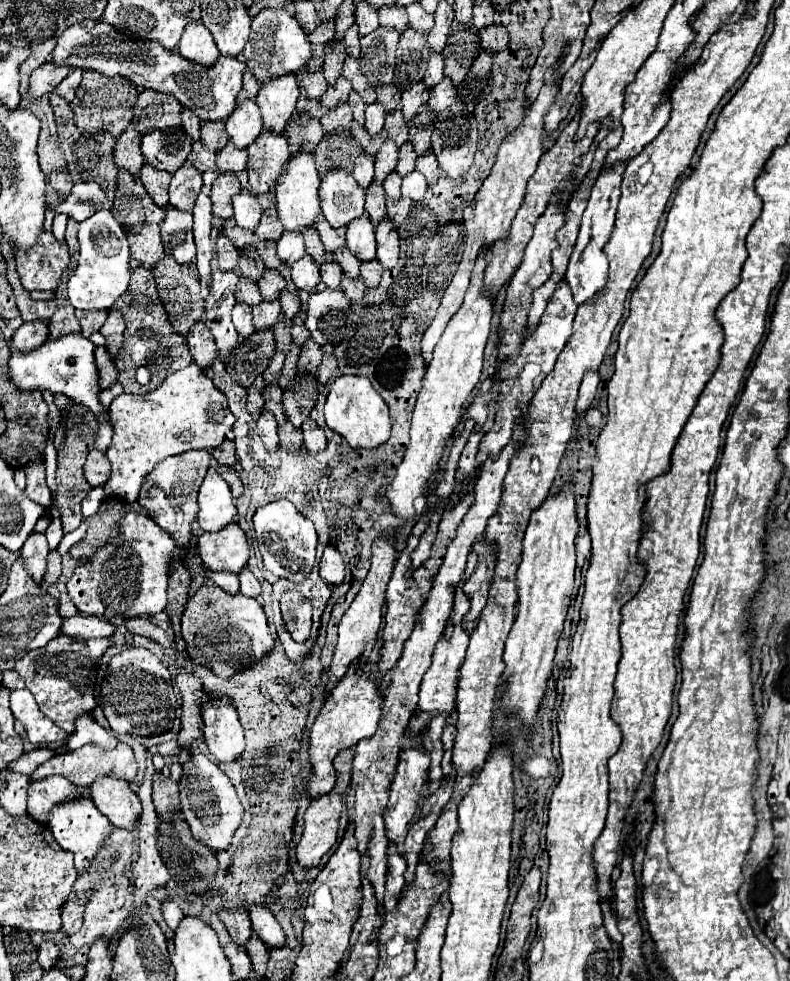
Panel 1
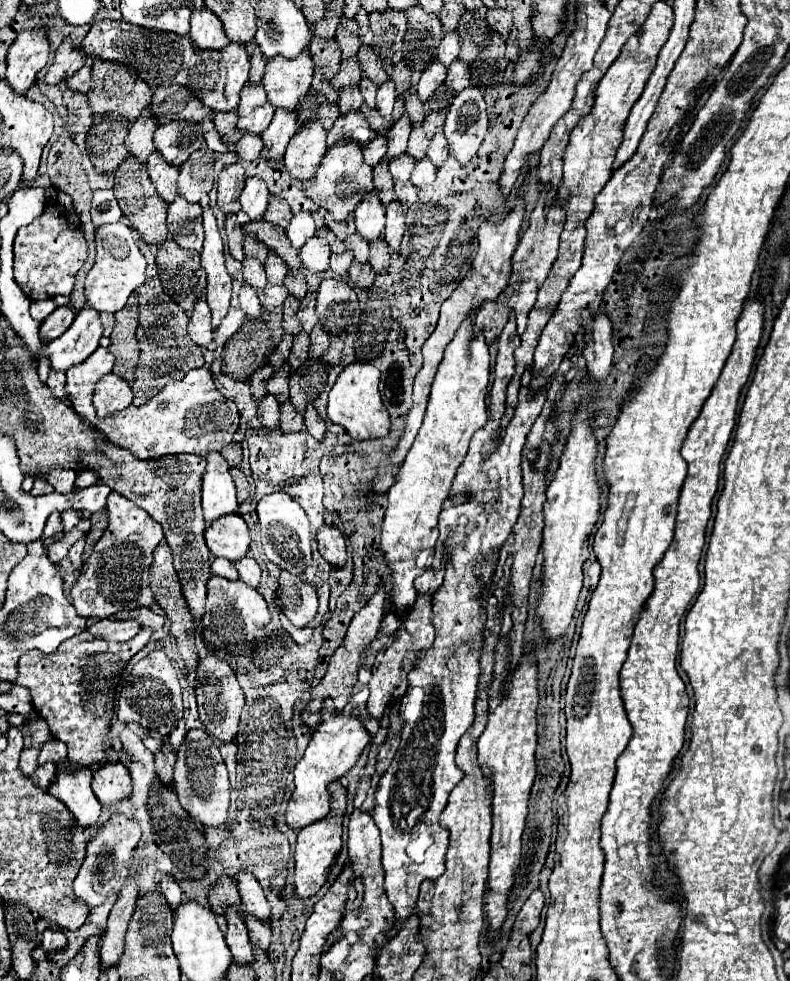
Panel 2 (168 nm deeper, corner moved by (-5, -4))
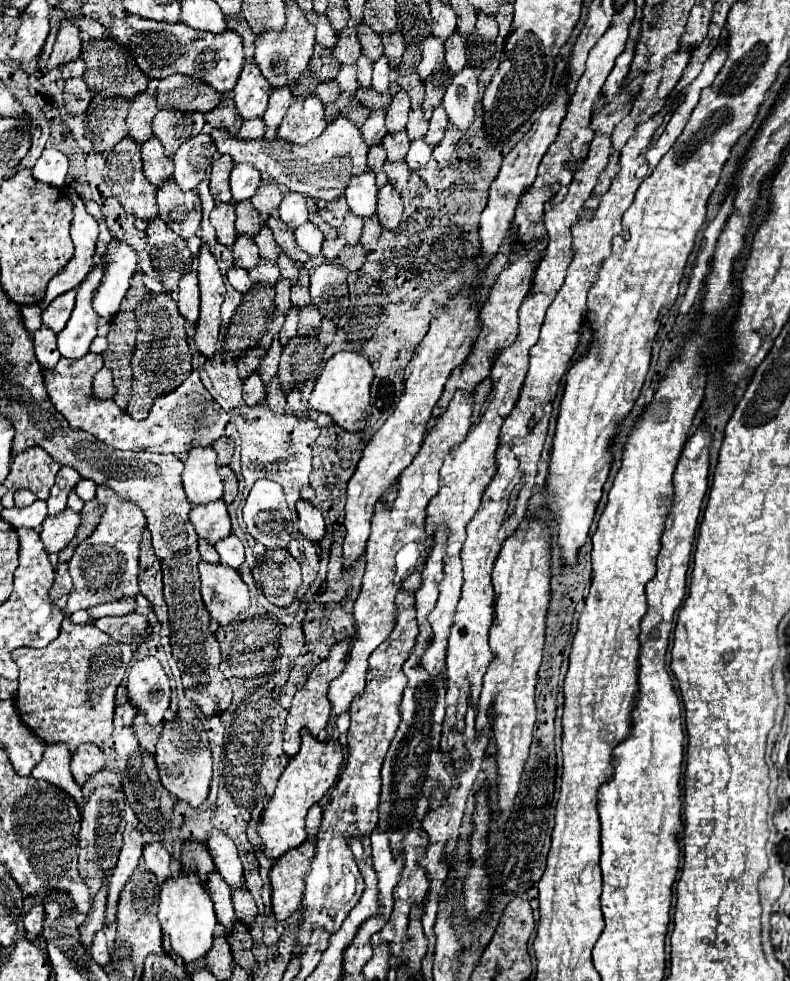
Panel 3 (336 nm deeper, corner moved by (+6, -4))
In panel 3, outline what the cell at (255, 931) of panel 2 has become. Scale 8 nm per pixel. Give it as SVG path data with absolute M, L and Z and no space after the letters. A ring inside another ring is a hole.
M245 887L239 889L239 891L233 891L233 907L235 907L235 915L237 915L239 923L243 923L245 927L255 925L257 907L255 907L255 901L253 901L251 893Z

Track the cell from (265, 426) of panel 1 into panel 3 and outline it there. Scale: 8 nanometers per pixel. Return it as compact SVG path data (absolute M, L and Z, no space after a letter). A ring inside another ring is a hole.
M253 371L249 379L243 383L243 399L249 407L257 407L265 403L265 385L261 383L257 371Z

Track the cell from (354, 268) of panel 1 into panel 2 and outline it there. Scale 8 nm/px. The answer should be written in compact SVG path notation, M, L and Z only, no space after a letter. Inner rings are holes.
M352 233L346 237L346 249L352 249L354 251L354 257L362 263L368 261L368 241L360 235L360 233Z

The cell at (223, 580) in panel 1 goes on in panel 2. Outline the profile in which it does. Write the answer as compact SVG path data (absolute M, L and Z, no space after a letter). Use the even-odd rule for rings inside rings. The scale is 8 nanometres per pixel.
M216 557L212 561L212 573L220 575L220 577L226 577L226 579L238 579L238 571L236 571L234 563L224 559L224 557Z

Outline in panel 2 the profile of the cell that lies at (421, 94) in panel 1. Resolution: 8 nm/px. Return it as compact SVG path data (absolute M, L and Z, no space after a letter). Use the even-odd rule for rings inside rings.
M438 61L430 63L424 69L424 73L420 77L420 83L418 83L418 97L420 97L420 101L426 101L442 85L442 81L446 79L446 71L448 69L442 63L438 63Z

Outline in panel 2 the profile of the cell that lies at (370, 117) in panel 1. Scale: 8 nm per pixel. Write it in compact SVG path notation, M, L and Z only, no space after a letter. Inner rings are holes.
M388 79L386 83L380 85L380 89L378 89L378 99L376 99L376 107L378 107L378 111L380 111L382 117L390 117L390 115L392 115L394 101L396 101L394 81Z

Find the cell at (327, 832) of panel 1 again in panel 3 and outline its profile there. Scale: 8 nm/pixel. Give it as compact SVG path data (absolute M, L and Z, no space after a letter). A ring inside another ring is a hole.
M317 837L305 839L301 847L289 851L285 859L277 859L271 869L271 887L273 887L273 911L277 919L287 919L301 907L301 891L305 891L305 871L317 855Z

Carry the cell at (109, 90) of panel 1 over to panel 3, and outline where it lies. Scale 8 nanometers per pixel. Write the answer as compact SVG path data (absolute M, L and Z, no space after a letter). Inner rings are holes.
M89 37L85 39L81 59L85 61L85 73L83 79L91 87L93 93L105 93L113 97L123 97L127 101L133 101L137 95L141 95L147 89L149 79L141 73L141 69L133 63L133 57L121 49L117 43L109 39L99 39L99 37Z

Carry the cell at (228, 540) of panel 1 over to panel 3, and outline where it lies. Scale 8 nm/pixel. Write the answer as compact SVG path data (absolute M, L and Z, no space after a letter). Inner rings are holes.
M215 501L203 507L193 507L189 519L199 539L205 539L211 545L231 535L231 519L227 513L227 505L223 501Z

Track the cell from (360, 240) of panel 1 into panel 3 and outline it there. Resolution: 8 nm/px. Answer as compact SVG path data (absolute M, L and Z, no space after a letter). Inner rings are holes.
M365 171L363 175L357 175L349 181L349 187L345 189L347 205L349 209L361 217L369 219L375 215L375 205L377 205L377 187L375 187L375 173Z

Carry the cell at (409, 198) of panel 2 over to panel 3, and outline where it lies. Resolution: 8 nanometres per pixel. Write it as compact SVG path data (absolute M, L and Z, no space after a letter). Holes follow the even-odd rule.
M385 163L385 173L387 173L387 179L389 183L393 183L393 187L401 193L403 187L407 185L407 179L409 179L409 169L405 163Z

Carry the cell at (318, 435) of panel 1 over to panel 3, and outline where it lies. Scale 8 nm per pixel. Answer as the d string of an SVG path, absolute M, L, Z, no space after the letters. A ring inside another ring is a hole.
M293 389L291 393L287 393L287 405L289 409L299 417L299 419L309 419L309 411L307 407L301 403L301 395L297 389Z

